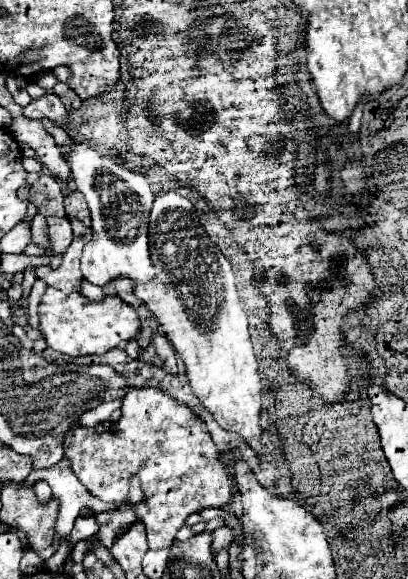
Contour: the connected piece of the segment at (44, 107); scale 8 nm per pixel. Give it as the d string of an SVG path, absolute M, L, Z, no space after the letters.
M53 93L31 101L23 109L23 115L27 119L43 119L43 117L47 117L47 119L51 119L57 125L63 125L63 123L69 121L69 111L63 107L61 99L57 95L53 95Z

